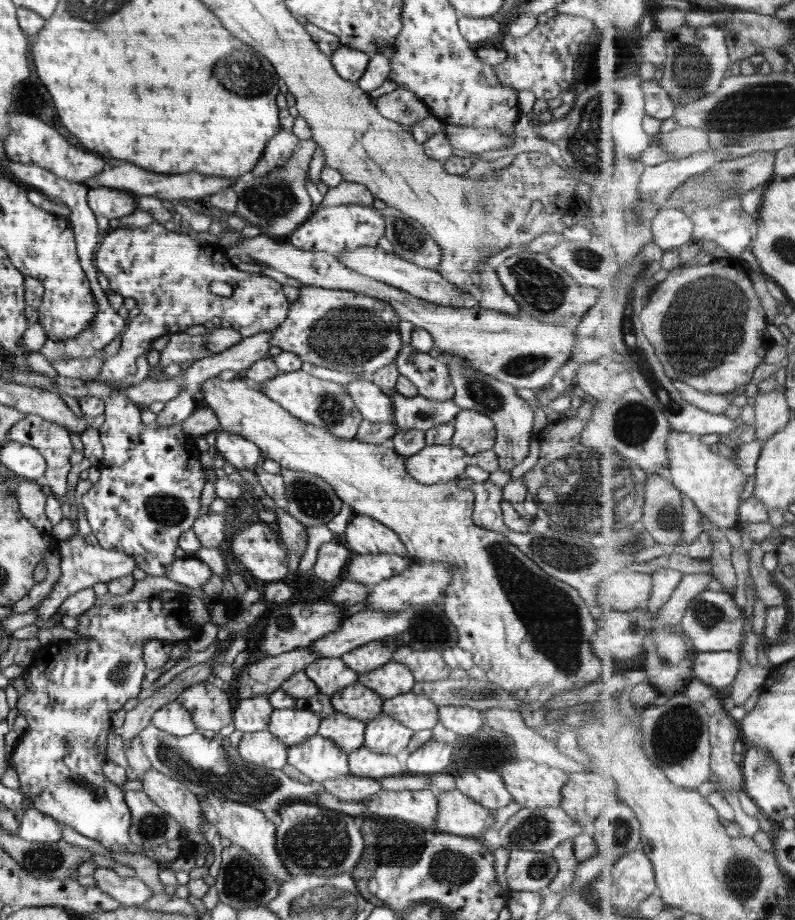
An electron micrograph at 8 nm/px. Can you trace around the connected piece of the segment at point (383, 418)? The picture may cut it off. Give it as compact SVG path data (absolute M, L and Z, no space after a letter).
M359 379L346 385L357 409L364 419L372 422L391 422L391 398L372 380Z

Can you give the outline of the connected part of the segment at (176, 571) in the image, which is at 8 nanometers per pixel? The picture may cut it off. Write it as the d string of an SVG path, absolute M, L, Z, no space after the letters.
M197 557L176 559L166 569L166 578L188 586L188 588L202 589L212 576L212 570L208 564Z

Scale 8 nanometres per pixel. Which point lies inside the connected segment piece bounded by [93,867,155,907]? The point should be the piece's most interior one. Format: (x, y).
(130, 891)

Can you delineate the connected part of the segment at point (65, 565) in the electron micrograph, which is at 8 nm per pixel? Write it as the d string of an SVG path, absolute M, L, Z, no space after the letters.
M80 536L60 542L57 546L57 551L61 560L61 576L56 581L50 594L40 602L41 605L37 610L38 620L42 620L45 623L48 622L49 618L52 618L52 615L57 613L60 604L71 594L83 588L92 587L96 582L108 583L110 580L132 575L136 566L134 557L122 552L106 550L106 548L100 547L98 544L92 546Z

